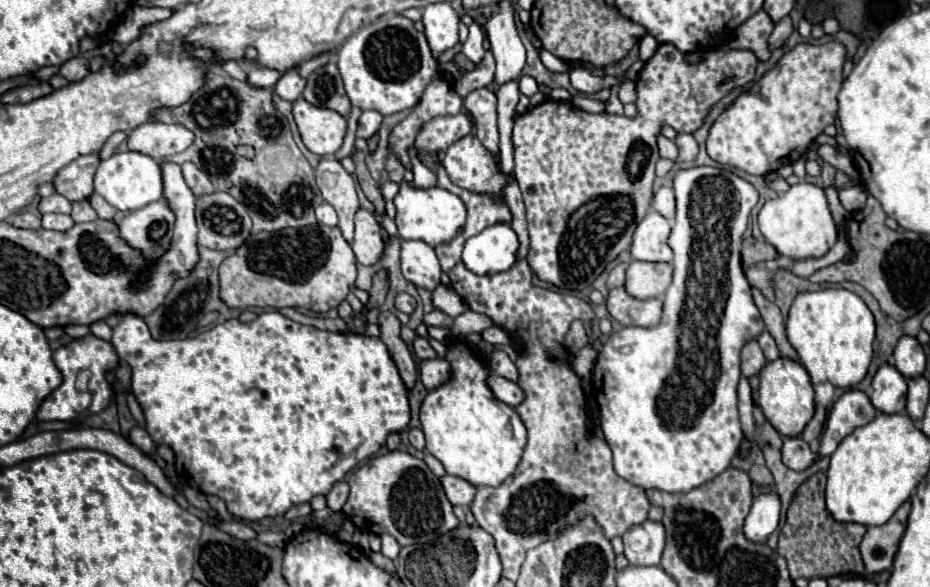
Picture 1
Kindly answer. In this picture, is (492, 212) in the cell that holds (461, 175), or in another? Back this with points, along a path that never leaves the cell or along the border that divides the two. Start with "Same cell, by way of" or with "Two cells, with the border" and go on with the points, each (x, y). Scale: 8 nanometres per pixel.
Two cells, with the border (439, 162), (443, 169), (445, 169), (446, 176), (449, 176), (449, 179), (457, 187), (462, 187), (474, 194), (492, 195), (496, 201), (501, 200)

